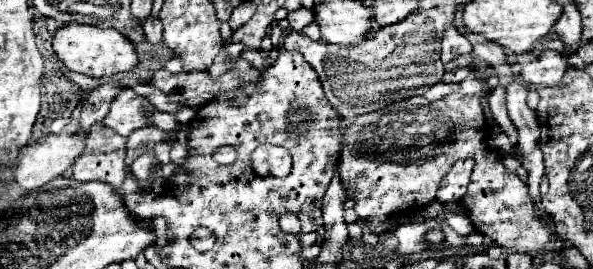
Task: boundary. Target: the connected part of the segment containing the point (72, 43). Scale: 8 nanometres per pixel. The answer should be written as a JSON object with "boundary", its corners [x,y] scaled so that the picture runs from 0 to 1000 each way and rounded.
{"boundary":[[[111,89],[91,119],[88,171],[115,260],[159,283],[159,290],[189,283],[196,268],[219,260],[233,230],[223,156],[209,126],[196,119],[192,104],[179,112],[179,104],[165,104],[155,89]]]}

